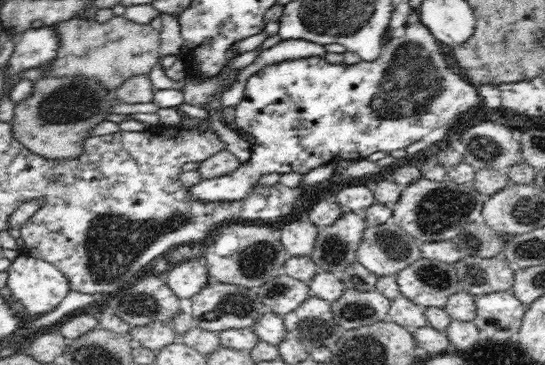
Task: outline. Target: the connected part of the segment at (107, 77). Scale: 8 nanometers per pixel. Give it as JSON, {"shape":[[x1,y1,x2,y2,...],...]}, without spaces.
{"shape":[[113,17,106,23,98,23,90,18,74,18,55,25,60,36,60,49,55,58,41,69,45,77,81,75,95,79,106,89,116,90,126,79,134,75,153,75,161,59,160,33,149,24,140,25,122,17]]}

